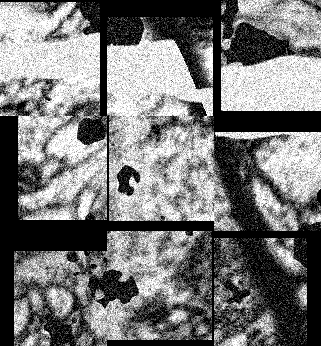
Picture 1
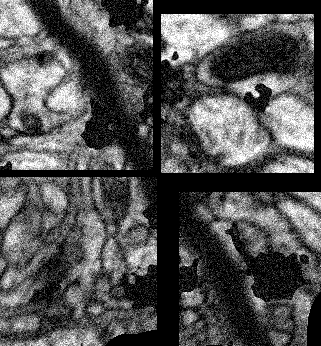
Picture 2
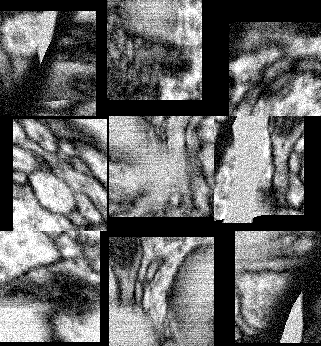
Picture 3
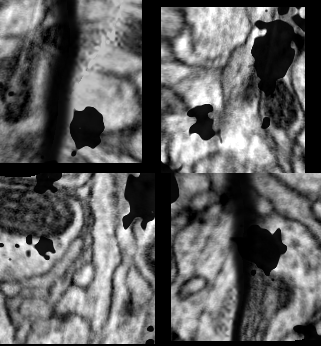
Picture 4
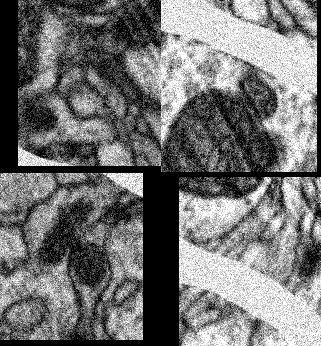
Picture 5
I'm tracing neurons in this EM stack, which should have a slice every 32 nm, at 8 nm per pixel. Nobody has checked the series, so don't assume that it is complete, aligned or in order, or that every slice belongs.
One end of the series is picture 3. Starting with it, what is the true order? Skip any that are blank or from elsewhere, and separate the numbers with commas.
3, 5, 4, 2, 1

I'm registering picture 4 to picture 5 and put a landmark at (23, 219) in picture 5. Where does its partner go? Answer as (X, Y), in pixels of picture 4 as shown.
(225, 63)

